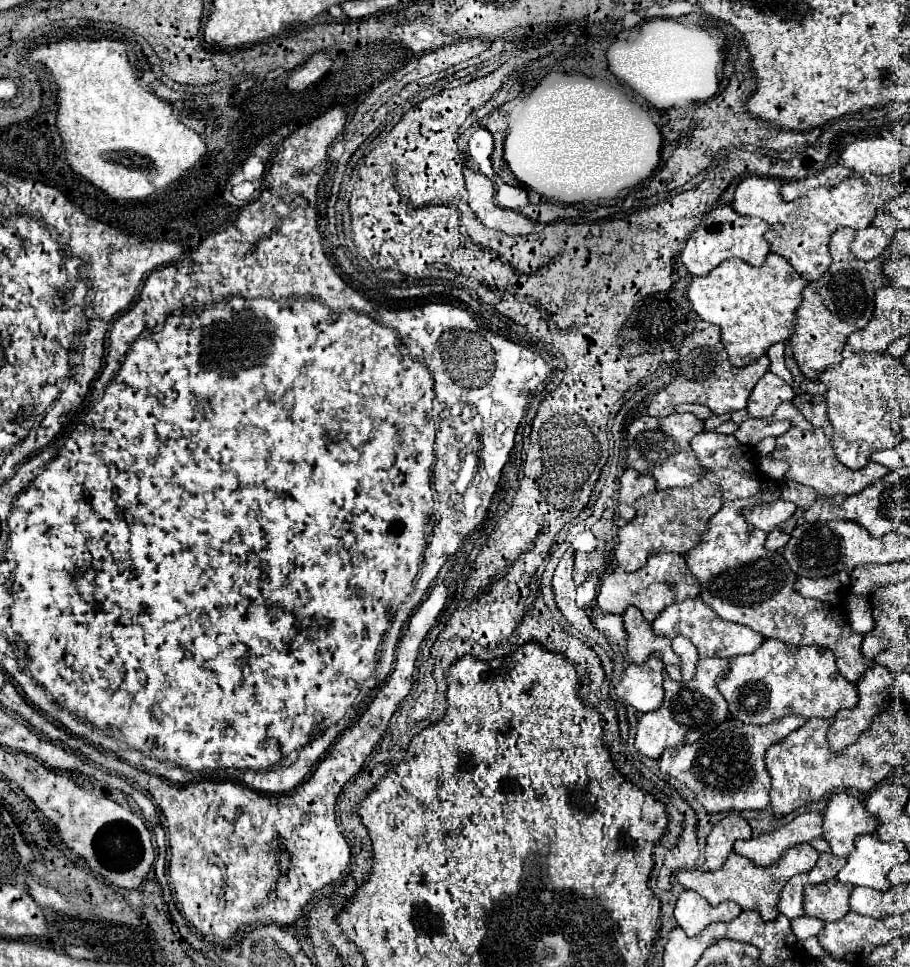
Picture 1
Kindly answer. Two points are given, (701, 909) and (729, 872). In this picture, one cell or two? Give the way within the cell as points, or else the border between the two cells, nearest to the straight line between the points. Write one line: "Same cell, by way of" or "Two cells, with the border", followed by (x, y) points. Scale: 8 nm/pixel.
Two cells, with the border (686, 889), (698, 892), (711, 906), (718, 906), (721, 902), (731, 901), (736, 902), (744, 911)

